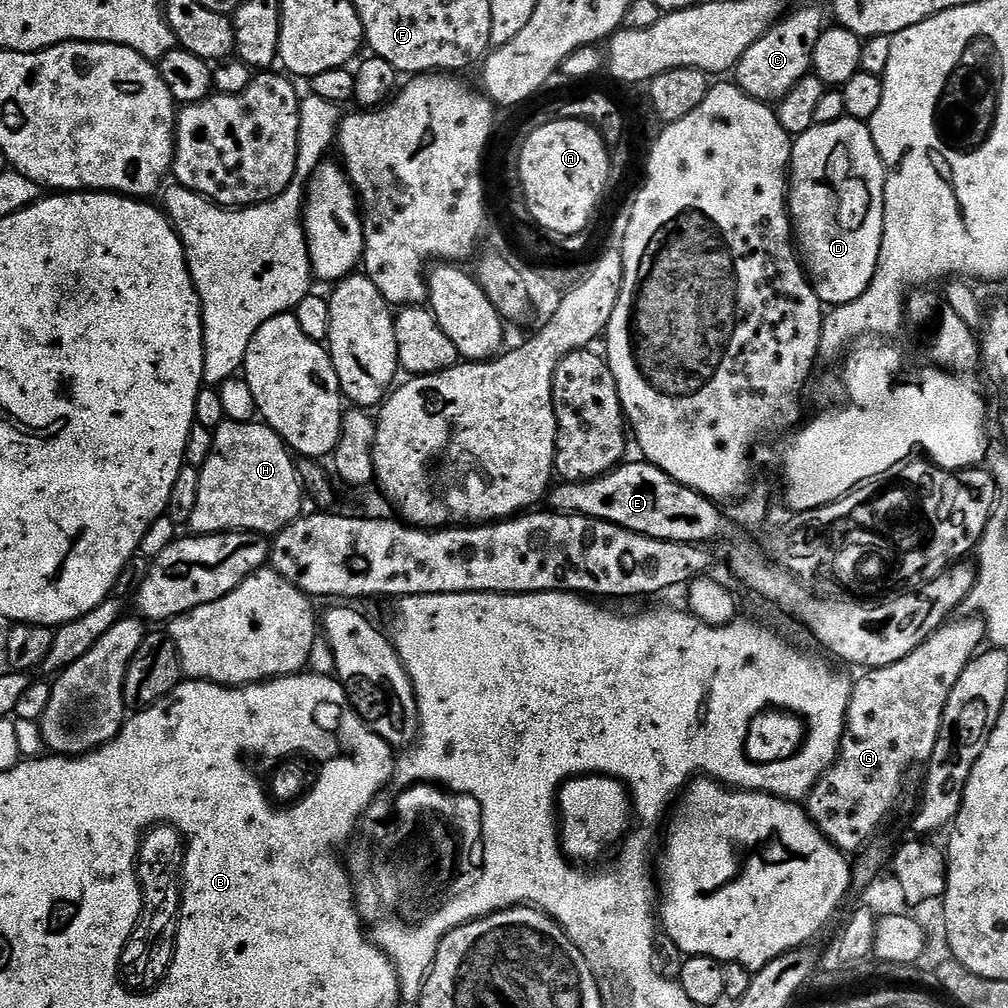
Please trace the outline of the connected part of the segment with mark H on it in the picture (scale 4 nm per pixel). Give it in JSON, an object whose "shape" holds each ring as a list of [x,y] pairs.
{"shape":[[[225,419],[214,429],[212,453],[199,469],[198,503],[187,527],[195,535],[211,536],[222,532],[275,534],[290,526],[300,519],[300,507],[306,504],[304,485],[292,459],[284,439],[267,424]]]}

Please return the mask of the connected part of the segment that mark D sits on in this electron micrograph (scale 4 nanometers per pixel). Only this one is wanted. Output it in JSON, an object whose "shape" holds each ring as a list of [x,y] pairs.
{"shape":[[[845,118],[817,124],[795,137],[786,195],[794,244],[821,305],[839,306],[862,298],[876,276],[884,233],[884,163],[874,146],[871,127],[863,120]]]}

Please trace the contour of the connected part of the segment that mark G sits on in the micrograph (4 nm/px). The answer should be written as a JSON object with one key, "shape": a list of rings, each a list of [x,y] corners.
{"shape":[[[956,619],[941,624],[937,632],[926,638],[918,650],[906,654],[906,658],[890,666],[865,671],[861,675],[864,677],[852,684],[852,697],[848,703],[848,718],[844,721],[840,751],[836,753],[834,763],[820,775],[820,781],[806,797],[806,811],[816,829],[845,854],[859,853],[873,843],[872,835],[895,810],[904,792],[904,775],[915,764],[923,765],[932,756],[950,690],[954,690],[962,670],[981,651],[986,640],[983,619]]]}

